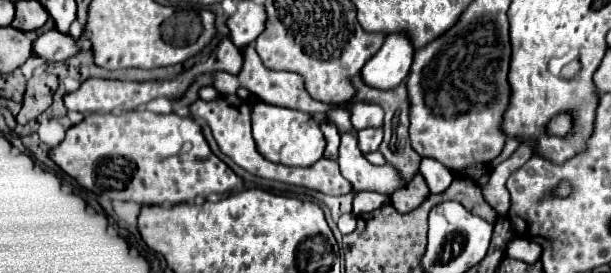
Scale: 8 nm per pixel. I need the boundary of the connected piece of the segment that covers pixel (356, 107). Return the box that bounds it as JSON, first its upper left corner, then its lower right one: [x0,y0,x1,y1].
[351,102,383,130]

